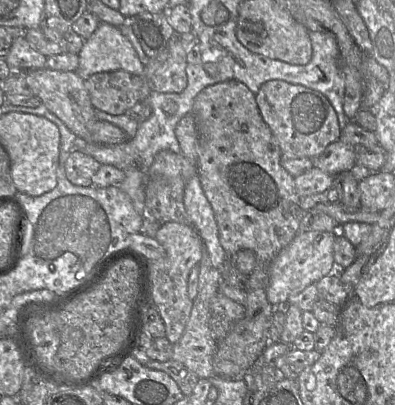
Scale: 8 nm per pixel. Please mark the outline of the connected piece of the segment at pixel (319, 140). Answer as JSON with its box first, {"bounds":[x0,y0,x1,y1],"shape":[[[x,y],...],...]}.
{"bounds":[256,80,342,159],"shape":[[[270,80],[260,87],[256,101],[261,116],[277,139],[284,158],[314,159],[341,137],[342,129],[334,107],[326,96],[316,90],[283,80]]]}

